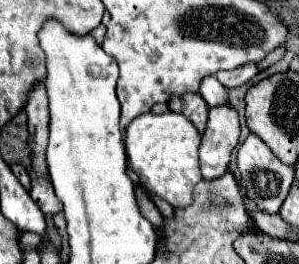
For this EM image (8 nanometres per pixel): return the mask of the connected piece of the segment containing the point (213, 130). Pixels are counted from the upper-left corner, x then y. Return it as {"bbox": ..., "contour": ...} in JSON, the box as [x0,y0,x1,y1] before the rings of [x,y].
{"bbox":[200,103,240,179],"contour":[[[224,103],[208,109],[208,125],[200,145],[200,171],[204,179],[216,179],[226,173],[230,153],[238,145],[240,119],[238,111]]]}

